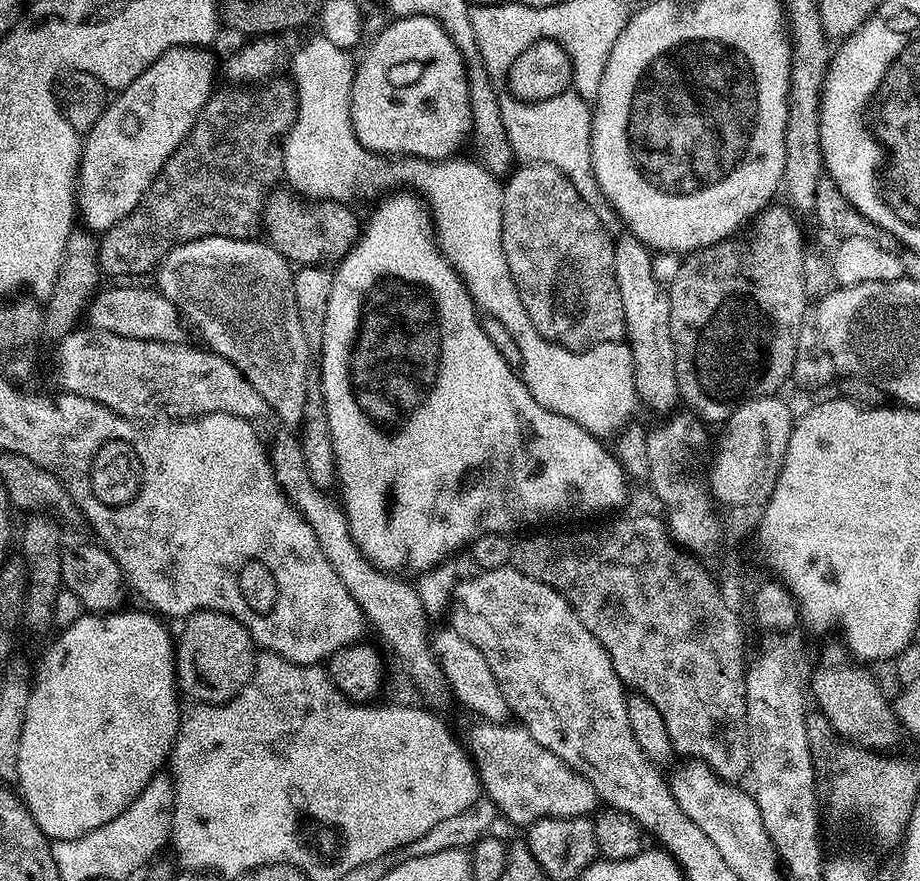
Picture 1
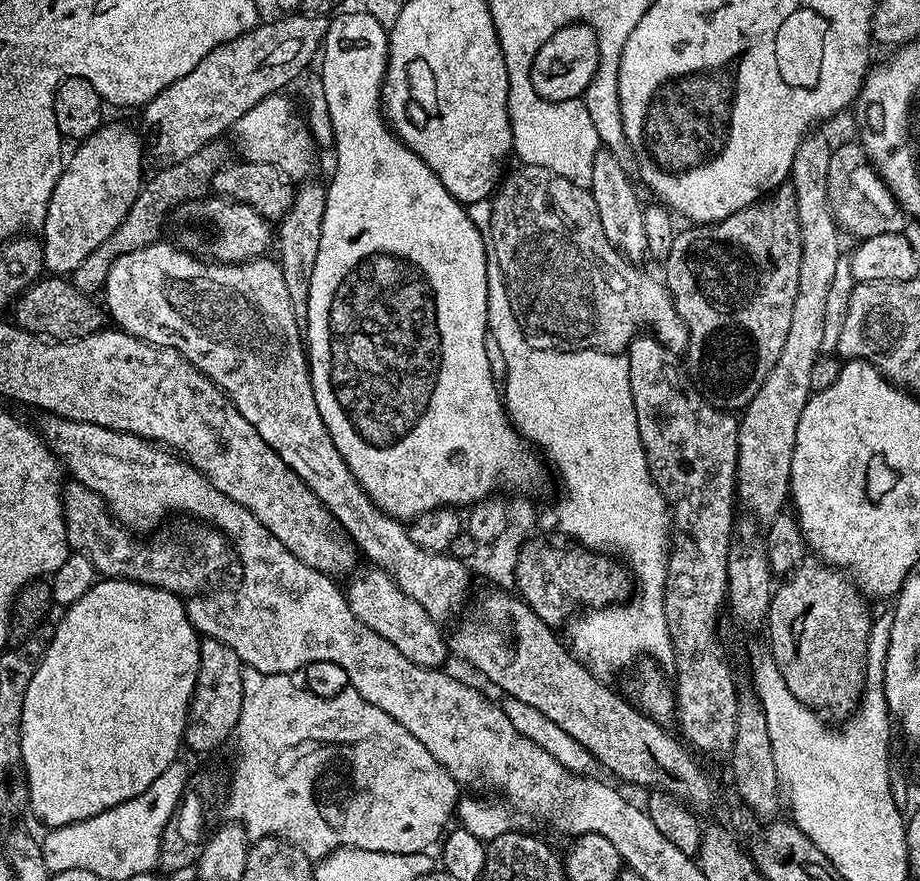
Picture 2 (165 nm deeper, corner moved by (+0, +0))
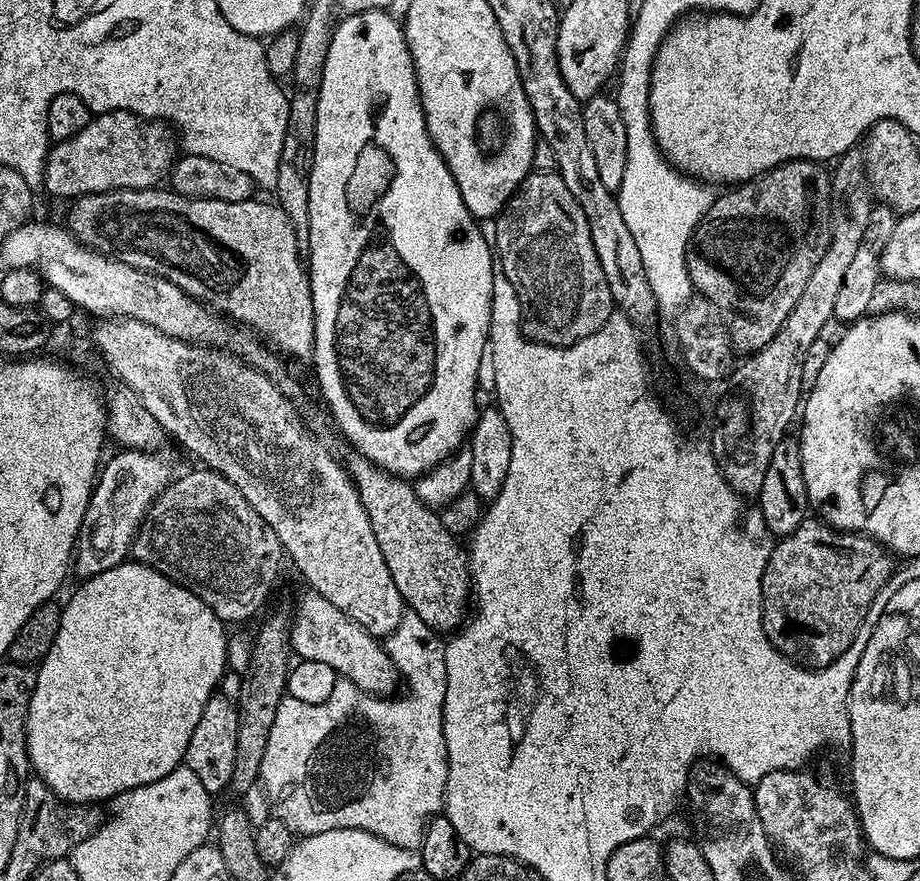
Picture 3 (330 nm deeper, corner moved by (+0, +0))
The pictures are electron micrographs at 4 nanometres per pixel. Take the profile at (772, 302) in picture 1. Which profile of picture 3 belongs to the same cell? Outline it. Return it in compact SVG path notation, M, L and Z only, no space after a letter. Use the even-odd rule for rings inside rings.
M791 160L752 180L729 187L725 192L728 192L725 196L717 195L700 225L692 231L688 273L693 289L731 317L735 351L751 354L765 348L774 334L778 334L782 322L786 322L790 310L794 310L794 302L798 302L810 274L814 274L814 266L818 266L822 254L826 254L832 240L832 178L823 163Z

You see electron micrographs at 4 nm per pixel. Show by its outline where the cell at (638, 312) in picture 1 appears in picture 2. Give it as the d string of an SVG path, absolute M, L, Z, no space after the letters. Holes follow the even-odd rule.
M601 150L594 156L594 178L590 191L594 198L594 206L598 206L598 218L602 218L602 230L606 230L606 238L610 238L613 246L620 249L629 260L640 262L648 252L645 205L640 204L640 196L636 193L637 185L634 180L632 185L632 180L620 160L623 159L617 153L607 150Z

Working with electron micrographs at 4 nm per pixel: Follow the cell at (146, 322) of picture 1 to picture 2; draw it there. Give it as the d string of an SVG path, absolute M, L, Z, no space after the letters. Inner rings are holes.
M52 274L47 278L37 280L16 297L14 323L17 328L24 328L36 336L43 336L49 340L77 340L89 336L92 332L99 332L105 327L105 309L99 303L96 305L92 301L95 299L89 293L78 290L73 286L71 279L63 275Z

